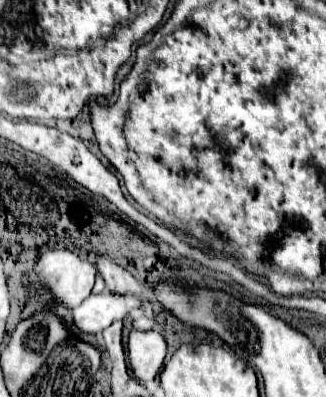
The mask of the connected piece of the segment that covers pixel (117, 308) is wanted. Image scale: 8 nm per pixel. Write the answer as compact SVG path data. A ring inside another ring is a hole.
M112 293L90 295L84 303L72 309L72 327L80 333L100 335L114 319L122 319L126 315L124 299Z

